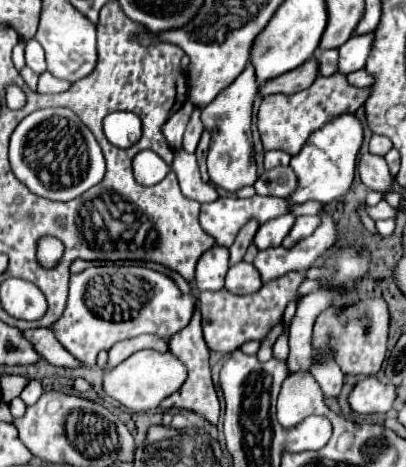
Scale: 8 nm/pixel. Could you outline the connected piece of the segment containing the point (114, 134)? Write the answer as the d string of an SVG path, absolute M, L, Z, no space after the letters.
M114 112L104 118L104 134L118 148L130 148L142 136L142 122L133 112Z

